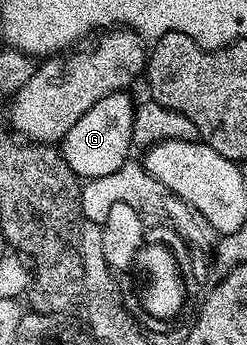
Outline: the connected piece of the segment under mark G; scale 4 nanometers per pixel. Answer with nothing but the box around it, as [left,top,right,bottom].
[61,91,136,179]

